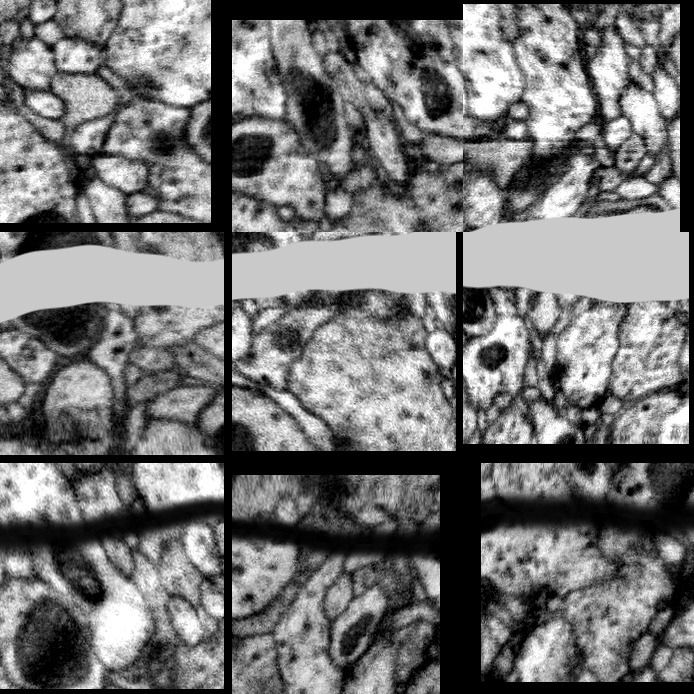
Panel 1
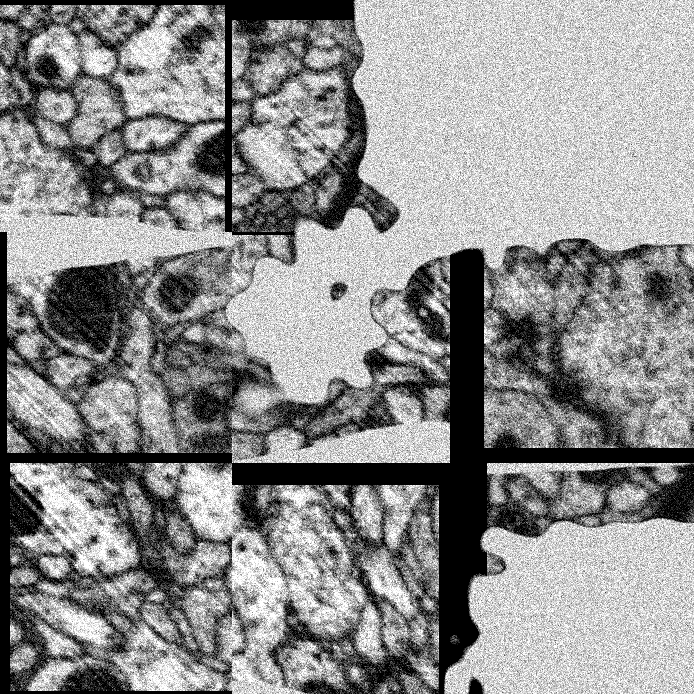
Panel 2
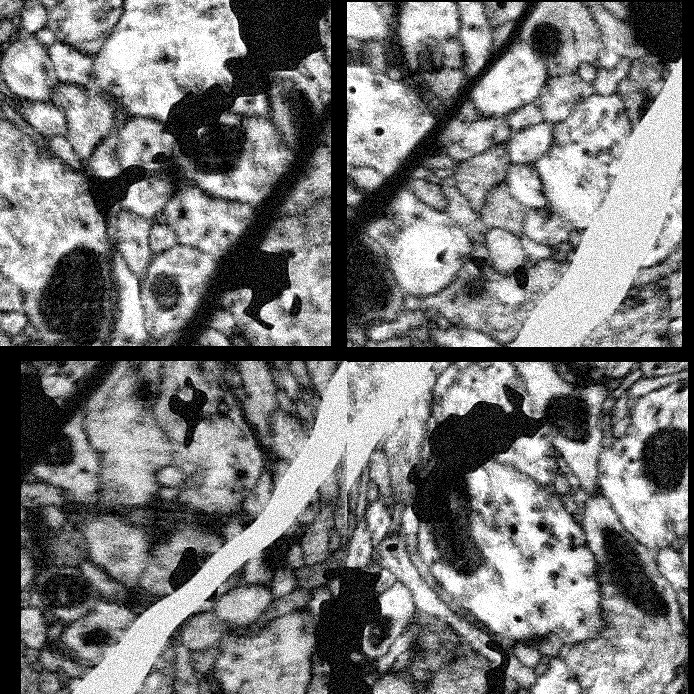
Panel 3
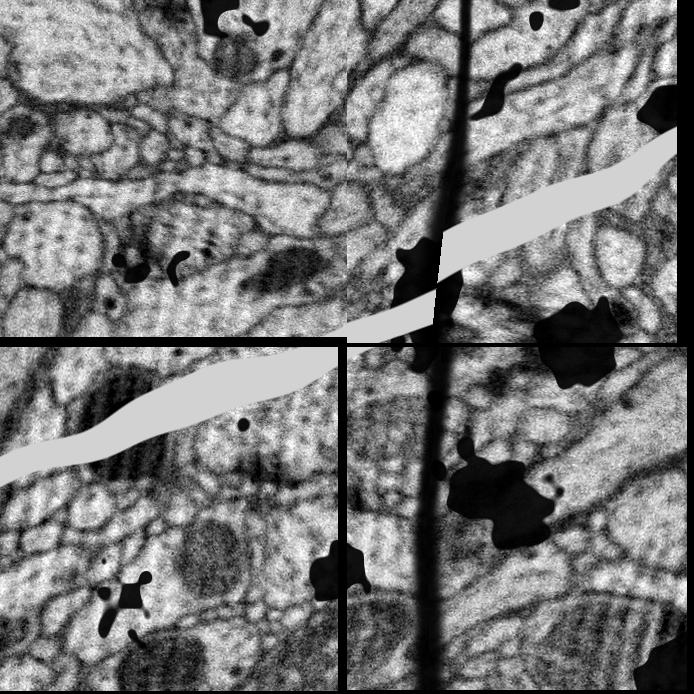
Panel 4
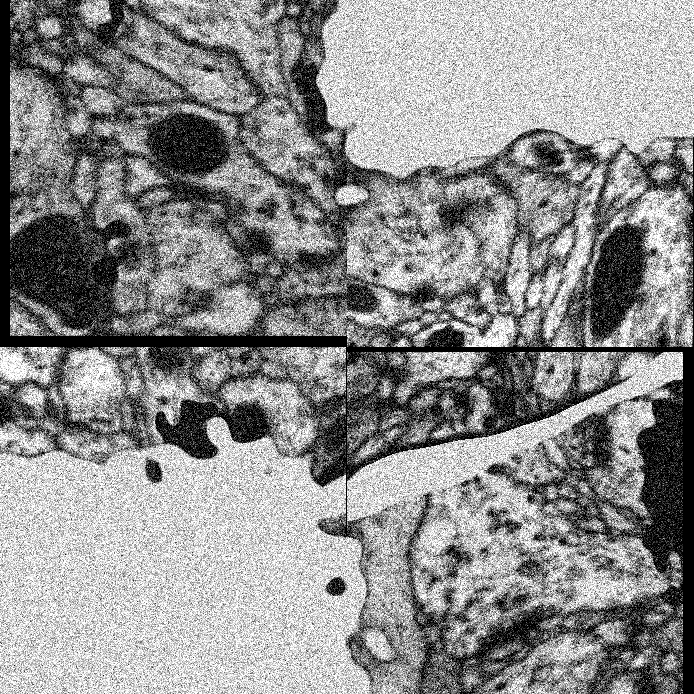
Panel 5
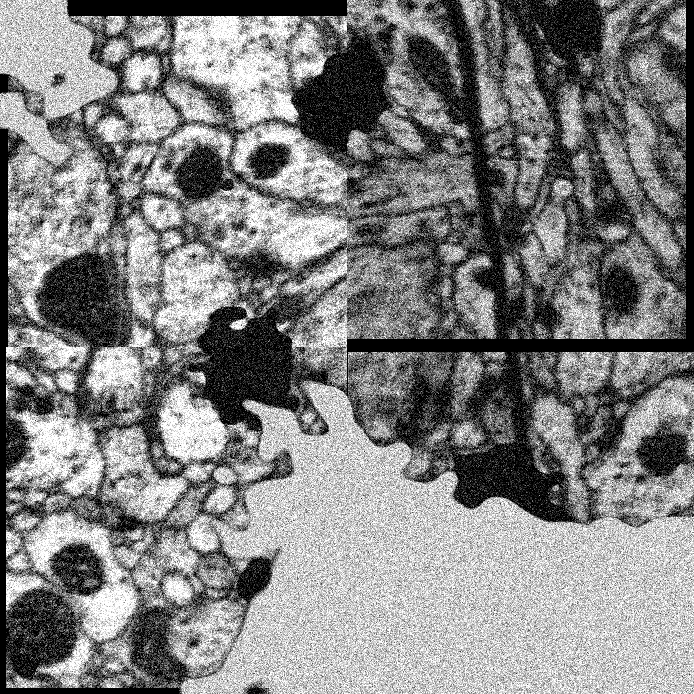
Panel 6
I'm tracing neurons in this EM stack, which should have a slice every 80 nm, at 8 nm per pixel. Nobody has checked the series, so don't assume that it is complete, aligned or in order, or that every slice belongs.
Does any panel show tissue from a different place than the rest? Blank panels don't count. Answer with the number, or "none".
4

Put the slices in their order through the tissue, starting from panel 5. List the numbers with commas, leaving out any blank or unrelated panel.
5, 6, 1, 3, 2

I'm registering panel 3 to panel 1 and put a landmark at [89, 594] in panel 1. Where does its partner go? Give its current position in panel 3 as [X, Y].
[391, 224]

